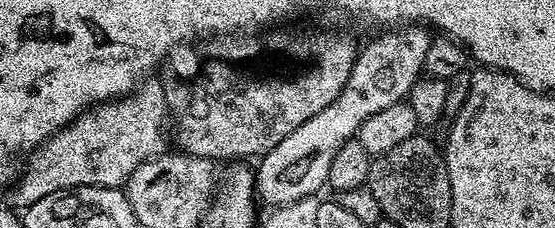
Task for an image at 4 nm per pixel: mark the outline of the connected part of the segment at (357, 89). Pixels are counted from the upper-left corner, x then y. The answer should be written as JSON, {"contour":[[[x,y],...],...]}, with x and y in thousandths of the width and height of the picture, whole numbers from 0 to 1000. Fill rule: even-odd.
{"contour":[[[753,101],[719,110],[692,136],[697,136],[692,154],[645,211],[629,355],[607,443],[578,478],[571,513],[557,513],[550,548],[535,548],[535,566],[528,566],[528,583],[521,583],[506,636],[465,702],[459,829],[465,868],[483,890],[483,912],[512,908],[517,890],[532,890],[575,846],[568,838],[584,833],[593,724],[600,724],[607,654],[641,605],[647,553],[672,513],[672,496],[686,496],[686,478],[697,478],[701,461],[728,447],[748,360],[764,325],[778,140]]]}

